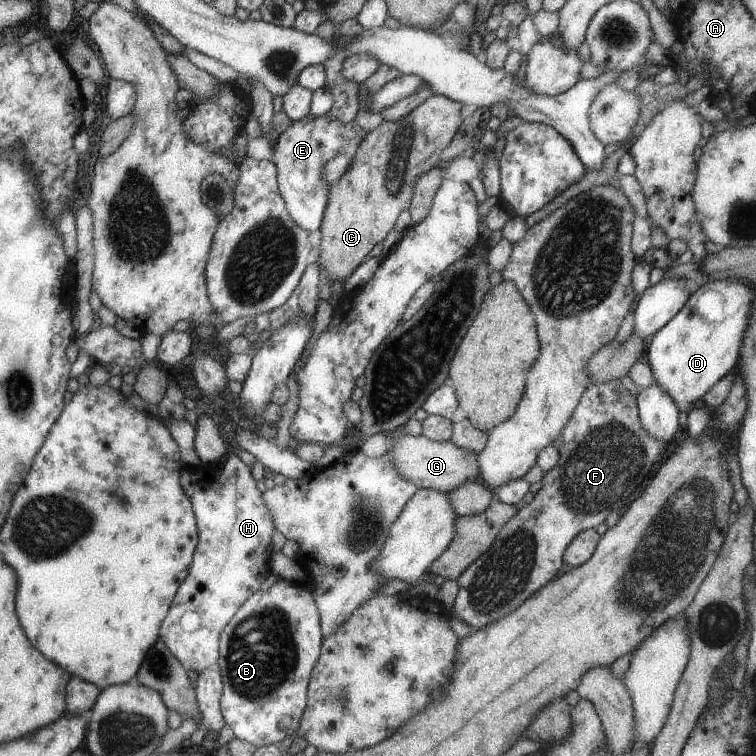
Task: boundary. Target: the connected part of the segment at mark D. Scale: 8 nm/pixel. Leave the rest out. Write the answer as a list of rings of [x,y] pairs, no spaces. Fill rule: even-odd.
[[[718,279],[706,281],[698,287],[689,300],[683,303],[681,310],[664,324],[649,339],[646,350],[647,362],[654,376],[655,384],[659,384],[675,402],[681,412],[689,412],[696,400],[704,398],[704,394],[735,368],[739,358],[739,348],[744,338],[745,329],[751,321],[752,303],[755,301],[755,290],[741,284],[737,279]]]

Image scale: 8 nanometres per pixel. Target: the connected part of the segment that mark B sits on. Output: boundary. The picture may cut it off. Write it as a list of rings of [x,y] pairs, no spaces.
[[[278,579],[267,590],[256,590],[224,626],[219,640],[219,660],[215,666],[223,679],[220,710],[233,736],[255,747],[279,742],[295,735],[308,706],[308,686],[312,668],[320,656],[323,636],[315,602],[307,588],[298,582]]]

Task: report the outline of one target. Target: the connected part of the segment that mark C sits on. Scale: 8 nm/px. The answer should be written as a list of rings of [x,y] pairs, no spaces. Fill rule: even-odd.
[[[430,95],[400,120],[383,119],[378,126],[363,136],[349,167],[335,183],[329,186],[327,206],[324,210],[323,221],[320,223],[320,242],[316,260],[319,267],[327,271],[333,282],[335,280],[343,282],[346,277],[349,277],[349,274],[362,264],[360,262],[363,262],[365,255],[375,244],[385,238],[395,218],[399,216],[399,212],[409,208],[409,200],[412,200],[413,186],[416,185],[417,178],[437,161],[439,152],[451,143],[451,138],[458,130],[459,122],[461,122],[461,116],[459,116],[461,106],[445,96]]]

